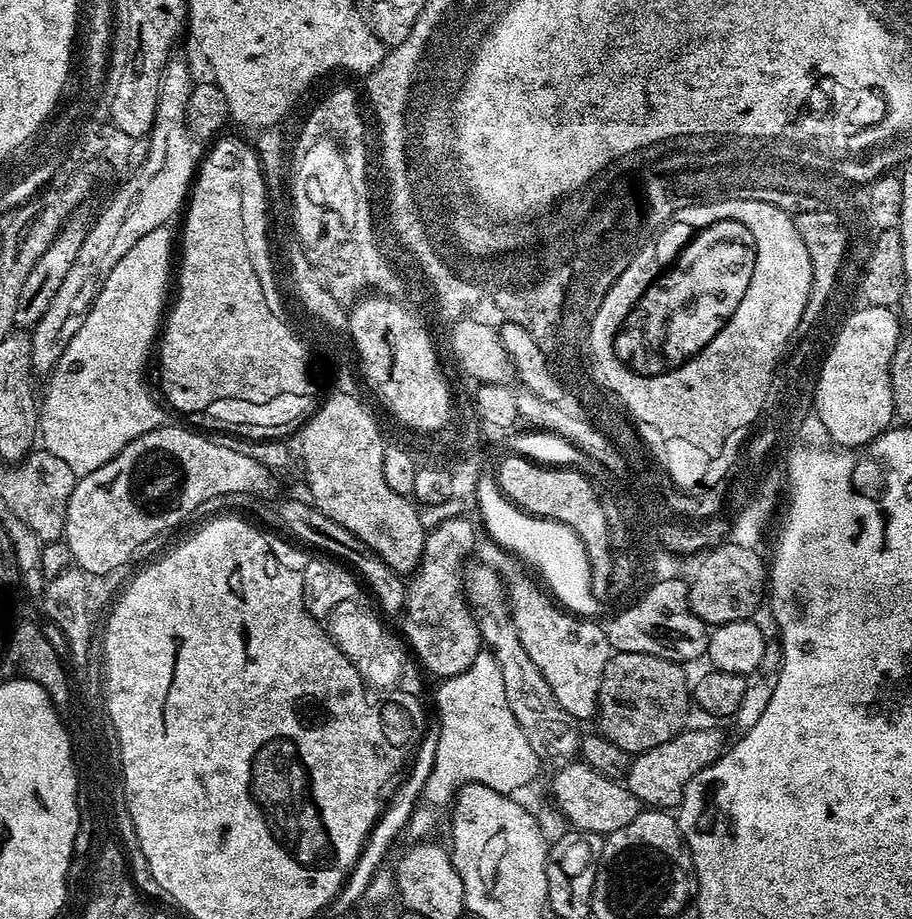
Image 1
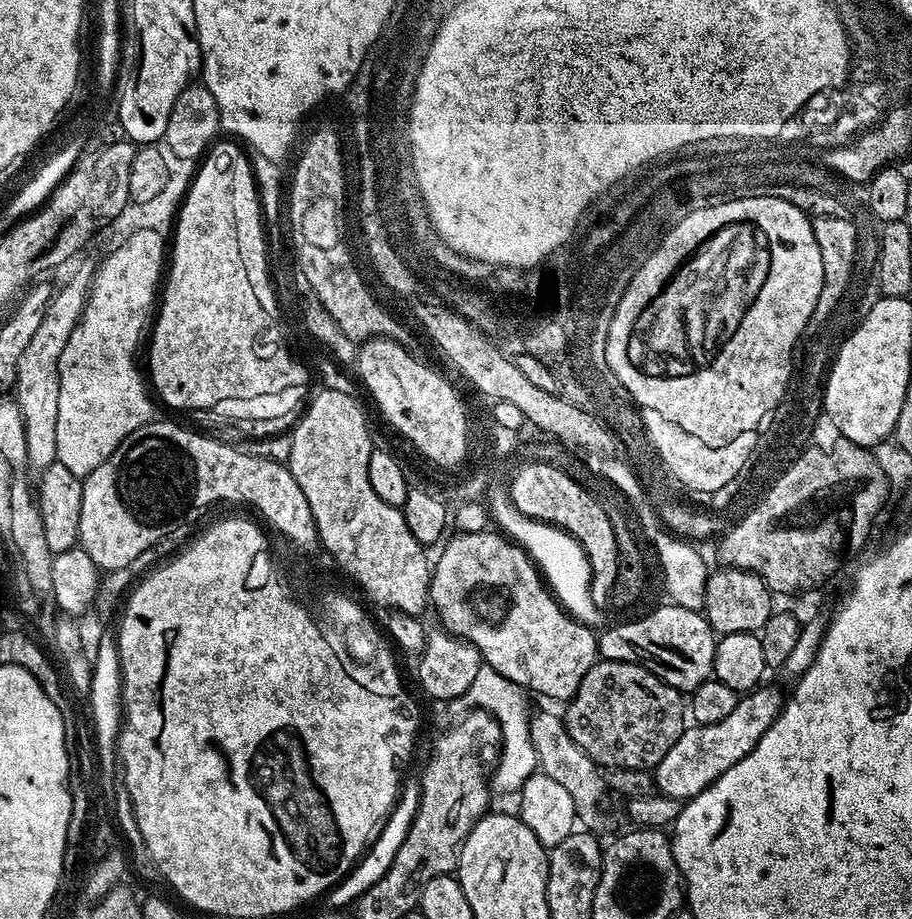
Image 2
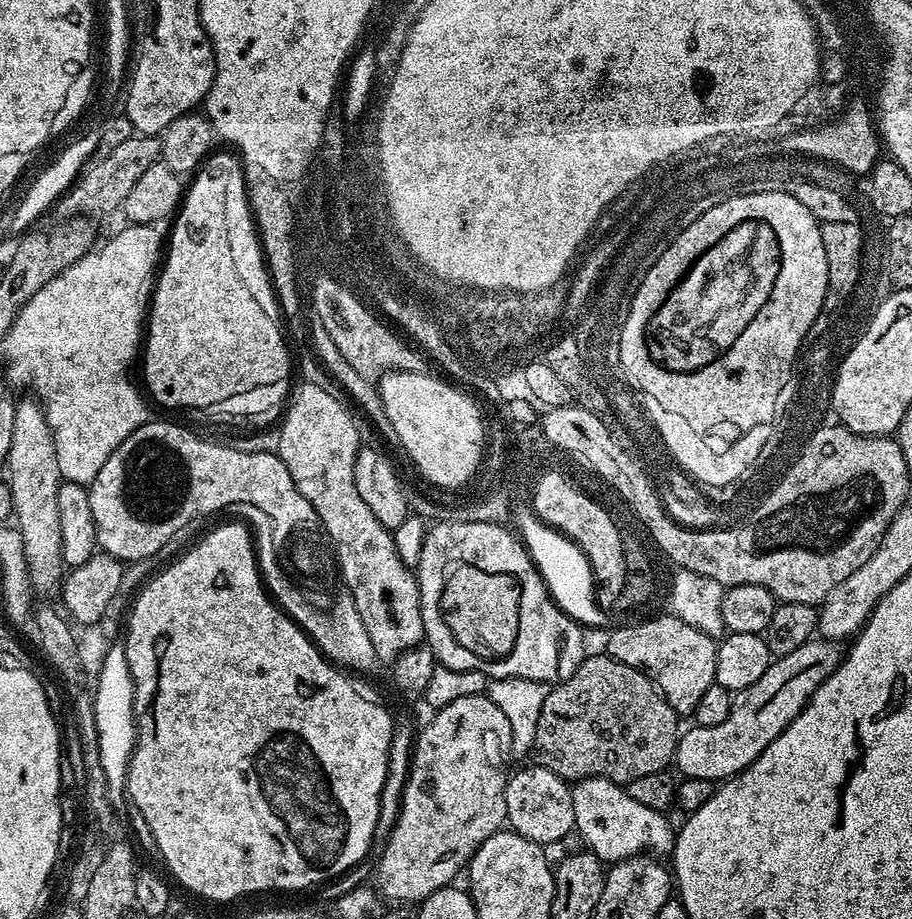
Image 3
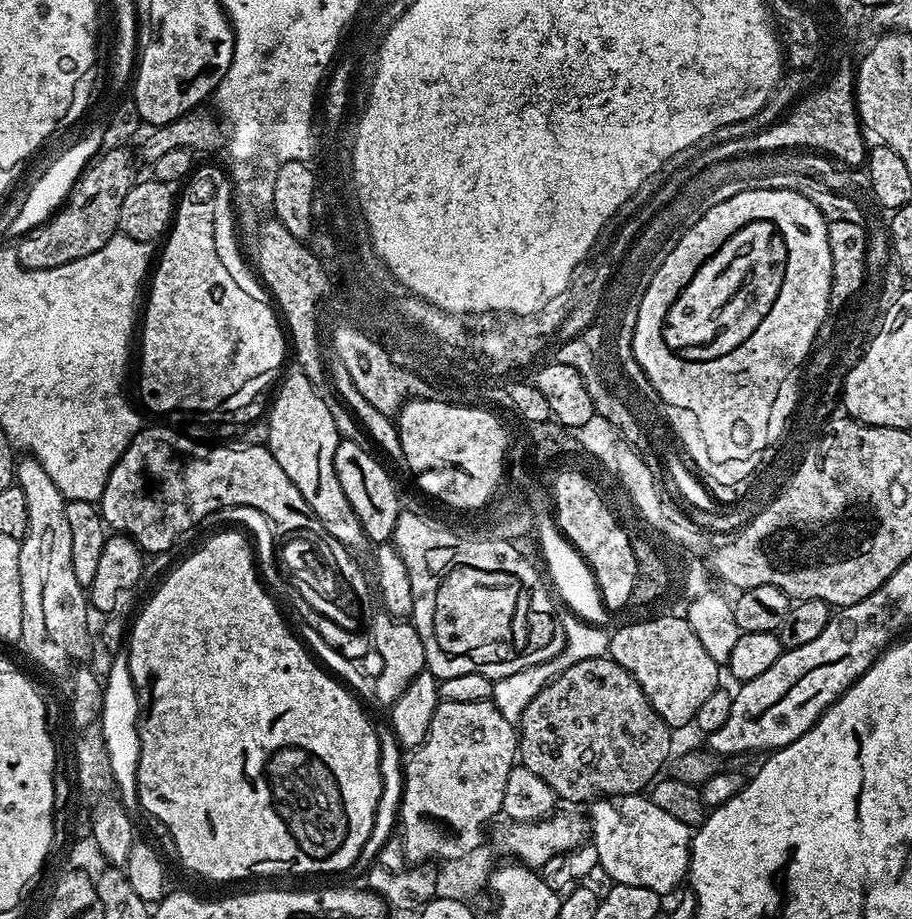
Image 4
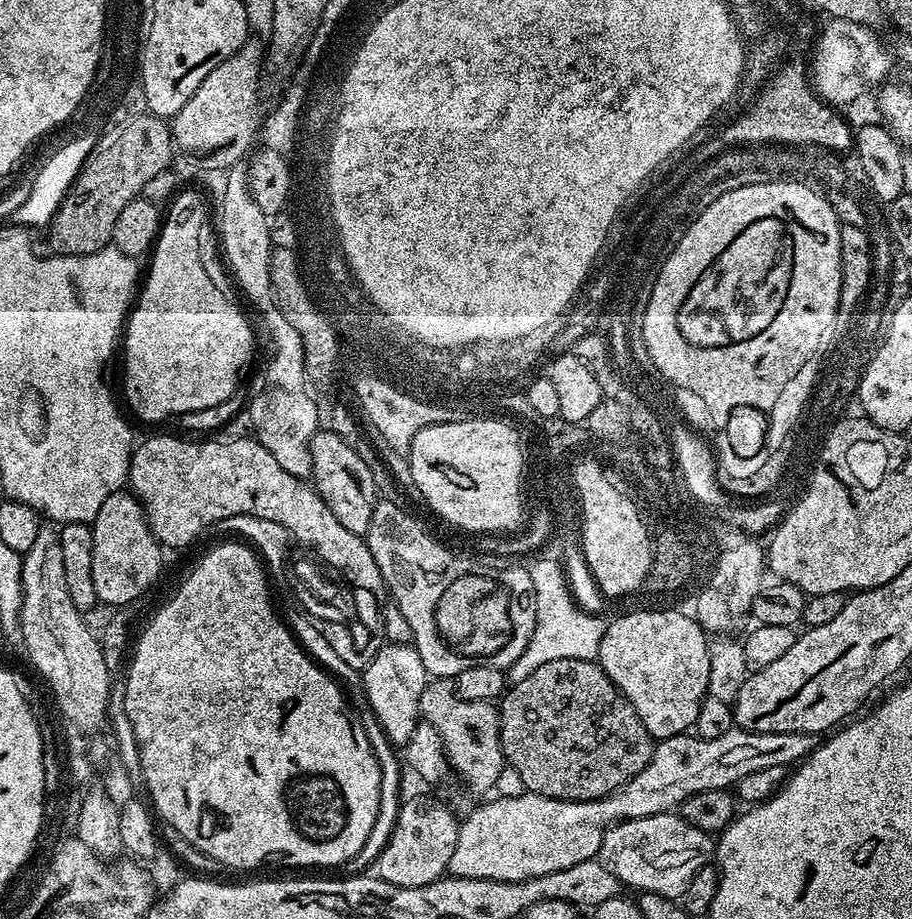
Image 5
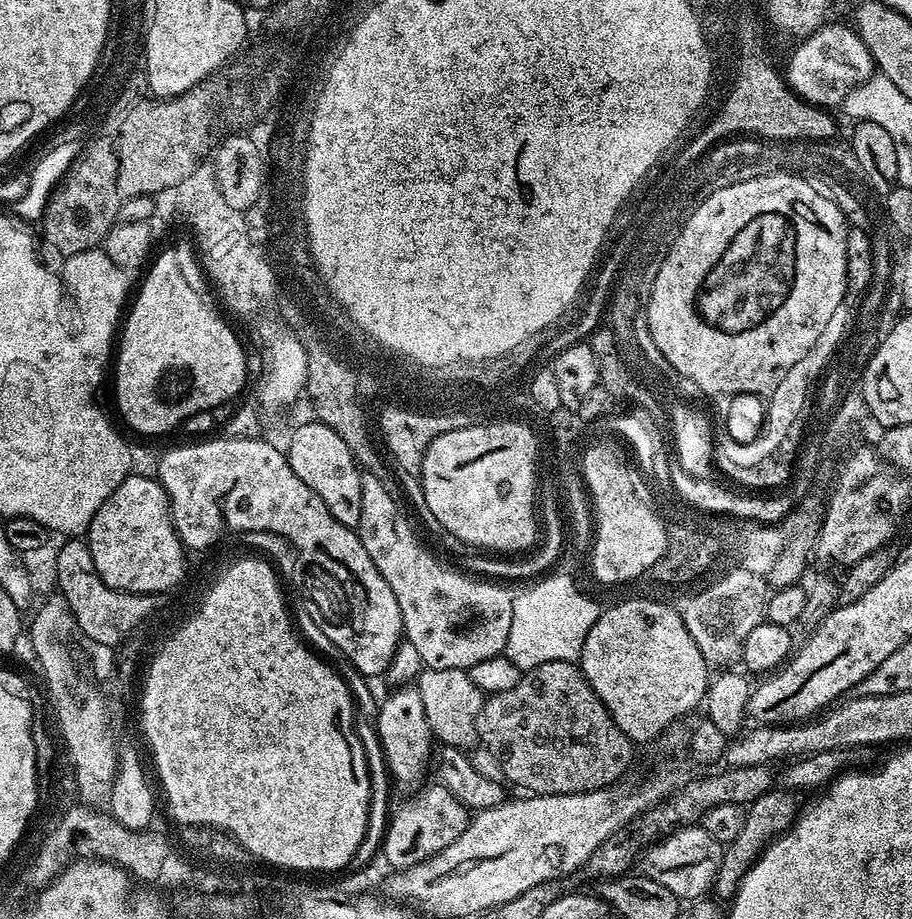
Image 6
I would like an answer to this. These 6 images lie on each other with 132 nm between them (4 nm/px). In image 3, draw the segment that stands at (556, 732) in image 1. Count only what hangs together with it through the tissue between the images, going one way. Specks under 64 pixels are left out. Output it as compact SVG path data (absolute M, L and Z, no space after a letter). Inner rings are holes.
M591 776L588 780L578 780L571 785L575 831L585 840L587 851L592 852L602 862L625 860L641 854L671 853L674 847L674 824L665 813L650 810L630 798L627 787L615 784L613 780L603 780L601 776Z

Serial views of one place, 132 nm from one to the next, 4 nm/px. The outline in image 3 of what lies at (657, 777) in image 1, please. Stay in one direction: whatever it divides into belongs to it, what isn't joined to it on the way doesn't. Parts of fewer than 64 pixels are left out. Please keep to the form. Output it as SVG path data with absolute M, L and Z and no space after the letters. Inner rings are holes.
M813 638L788 656L773 659L766 674L754 682L754 686L737 692L732 697L730 718L713 728L692 726L676 742L674 768L684 778L706 778L713 782L724 782L740 775L754 763L801 713L818 686L843 660L843 651L835 641Z

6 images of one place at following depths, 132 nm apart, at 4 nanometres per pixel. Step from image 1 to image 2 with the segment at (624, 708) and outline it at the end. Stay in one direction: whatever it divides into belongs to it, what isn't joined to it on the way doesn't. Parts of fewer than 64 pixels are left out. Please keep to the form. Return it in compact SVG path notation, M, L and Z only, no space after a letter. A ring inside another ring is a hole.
M597 659L565 708L562 719L570 738L596 765L608 770L655 769L686 727L685 697L641 664L621 660Z

